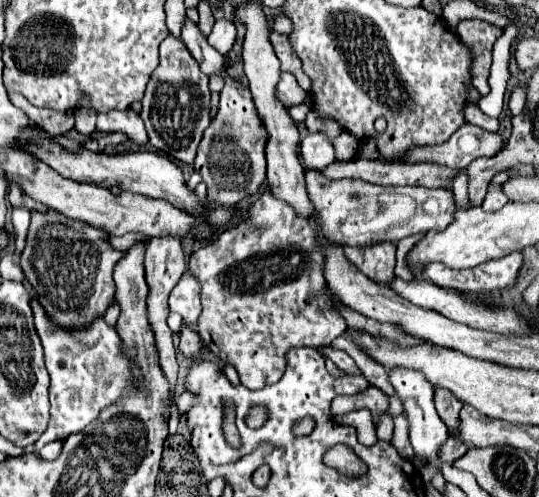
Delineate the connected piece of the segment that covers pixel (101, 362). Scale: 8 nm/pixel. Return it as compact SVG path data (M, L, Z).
M37 297L31 299L33 315L35 315L35 327L41 337L43 349L45 349L45 365L51 375L51 387L49 387L49 399L51 399L51 419L47 425L47 431L39 437L35 443L35 453L39 449L55 439L67 439L71 433L81 431L85 425L89 425L93 419L97 419L99 411L115 403L119 397L129 395L137 387L129 383L129 361L121 355L119 349L119 335L115 327L109 327L103 317L95 319L85 329L61 329L51 323L51 319L45 315L41 305L37 303Z

